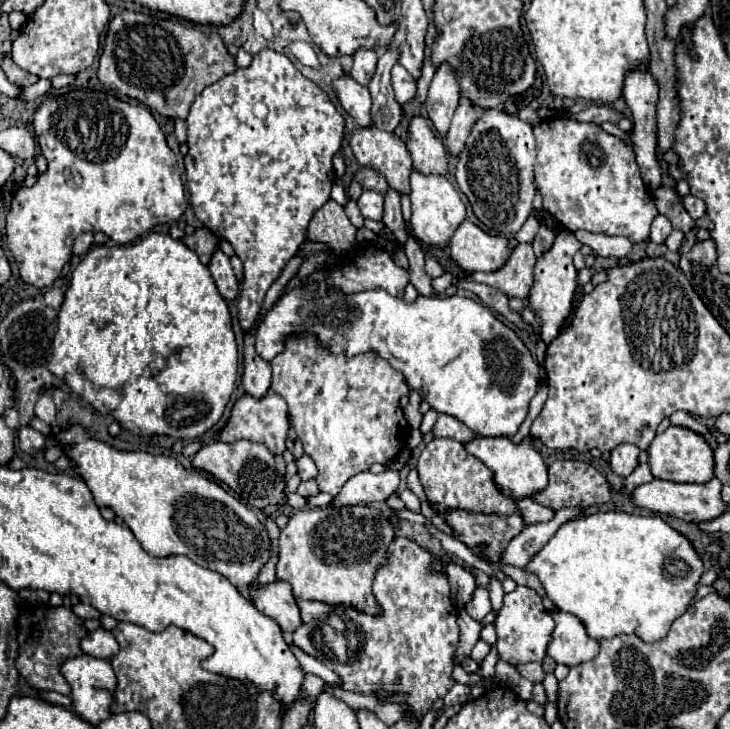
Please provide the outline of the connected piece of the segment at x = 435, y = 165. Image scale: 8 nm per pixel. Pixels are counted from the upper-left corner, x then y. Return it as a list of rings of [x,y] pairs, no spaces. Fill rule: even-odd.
[[[413,116],[407,126],[407,148],[413,158],[413,166],[421,174],[441,174],[445,176],[449,170],[447,150],[443,146],[443,138],[429,126],[429,120],[423,116]]]

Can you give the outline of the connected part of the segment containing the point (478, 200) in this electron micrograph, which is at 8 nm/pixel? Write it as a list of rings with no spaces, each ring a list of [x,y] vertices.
[[[485,110],[483,116],[473,124],[473,130],[465,142],[465,148],[459,154],[457,164],[457,184],[461,192],[469,198],[475,216],[497,234],[515,234],[523,222],[533,212],[533,196],[535,196],[535,180],[533,180],[533,166],[535,166],[535,136],[529,122],[523,122],[517,114],[507,114],[501,110]]]

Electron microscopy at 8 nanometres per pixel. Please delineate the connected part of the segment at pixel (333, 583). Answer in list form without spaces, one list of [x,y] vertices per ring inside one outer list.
[[[325,506],[325,508],[303,508],[289,518],[287,526],[279,536],[279,562],[277,578],[293,586],[295,598],[319,600],[331,606],[353,606],[369,616],[379,616],[381,606],[373,596],[373,578],[377,568],[387,564],[389,544],[395,540],[395,530],[391,522],[383,516],[379,508],[373,506]]]

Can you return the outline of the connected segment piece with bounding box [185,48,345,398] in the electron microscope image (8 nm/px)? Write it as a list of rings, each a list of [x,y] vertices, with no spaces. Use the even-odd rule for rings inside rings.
[[[265,48],[261,50],[259,54],[253,56],[249,68],[237,68],[235,72],[231,74],[225,74],[223,78],[219,78],[217,82],[213,82],[211,86],[207,86],[201,94],[197,94],[195,102],[191,104],[191,110],[189,110],[189,116],[187,116],[187,146],[189,146],[189,152],[185,156],[185,172],[187,172],[187,190],[191,194],[191,206],[195,210],[195,216],[205,224],[205,228],[209,228],[219,240],[227,240],[231,242],[231,246],[235,248],[235,254],[243,260],[243,266],[245,266],[245,278],[243,278],[243,288],[241,288],[241,294],[237,298],[237,316],[239,316],[239,324],[245,332],[245,360],[243,360],[243,386],[245,386],[245,392],[251,394],[251,396],[265,396],[267,388],[271,386],[271,364],[267,360],[263,360],[257,352],[255,352],[255,334],[253,330],[257,328],[257,320],[259,320],[259,310],[261,310],[261,304],[263,304],[263,298],[265,298],[265,292],[269,290],[269,286],[277,280],[277,276],[281,274],[281,270],[285,268],[285,264],[289,262],[289,258],[299,250],[301,242],[305,240],[305,234],[307,234],[307,226],[309,226],[309,220],[313,218],[313,214],[329,200],[329,194],[331,194],[331,186],[333,186],[333,180],[335,180],[335,172],[333,172],[333,156],[341,150],[341,144],[343,144],[343,134],[345,130],[345,118],[343,114],[339,114],[337,106],[331,102],[331,98],[311,80],[307,80],[295,66],[293,62],[285,56],[285,54],[279,54],[271,48]]]

